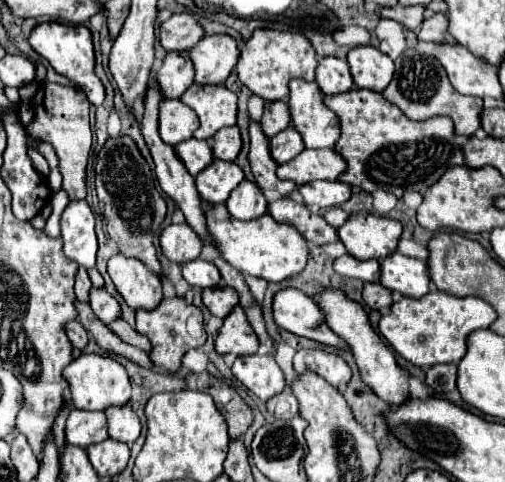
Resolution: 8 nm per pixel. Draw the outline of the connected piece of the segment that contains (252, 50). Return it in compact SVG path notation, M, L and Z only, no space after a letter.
M255 30L253 36L245 42L241 58L237 62L239 80L257 96L265 100L283 100L289 94L289 80L303 78L307 82L315 80L315 48L299 32L281 32L281 30Z

